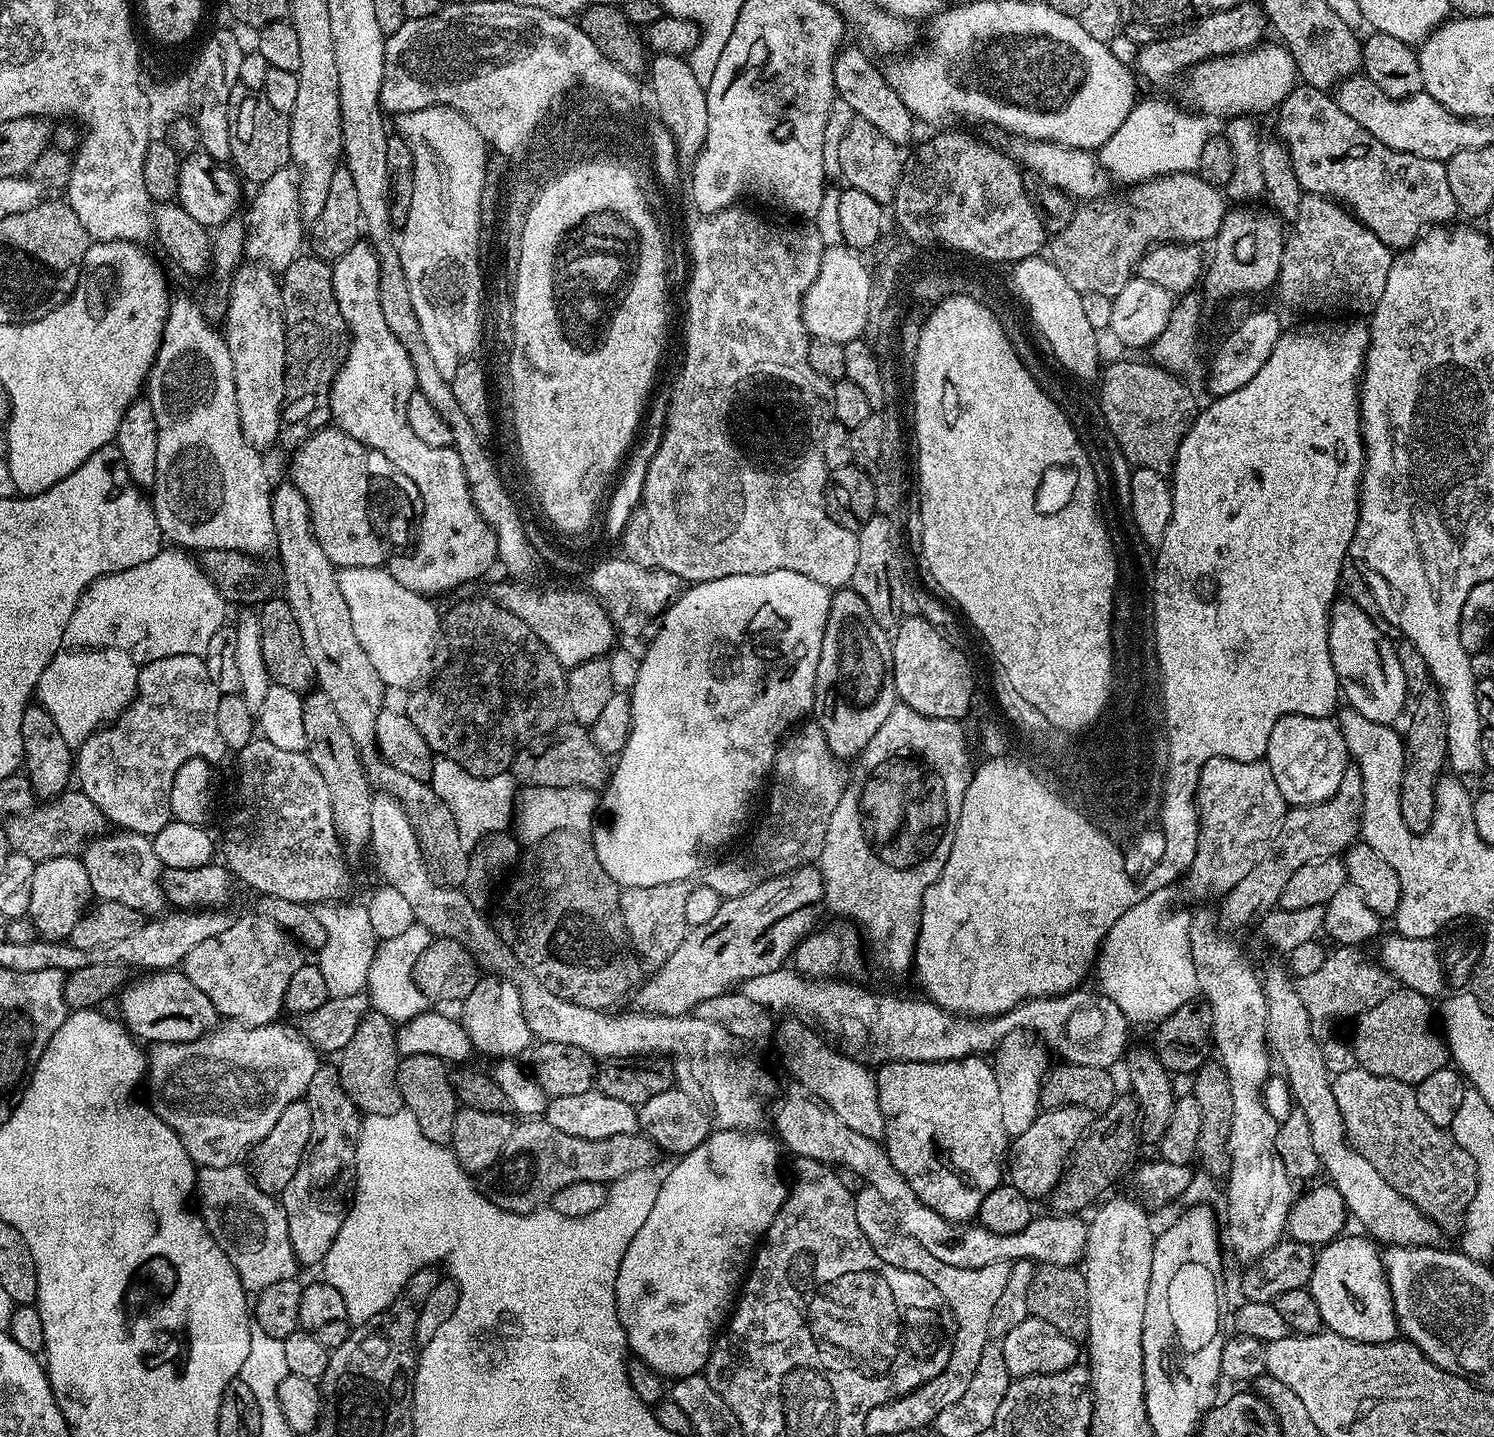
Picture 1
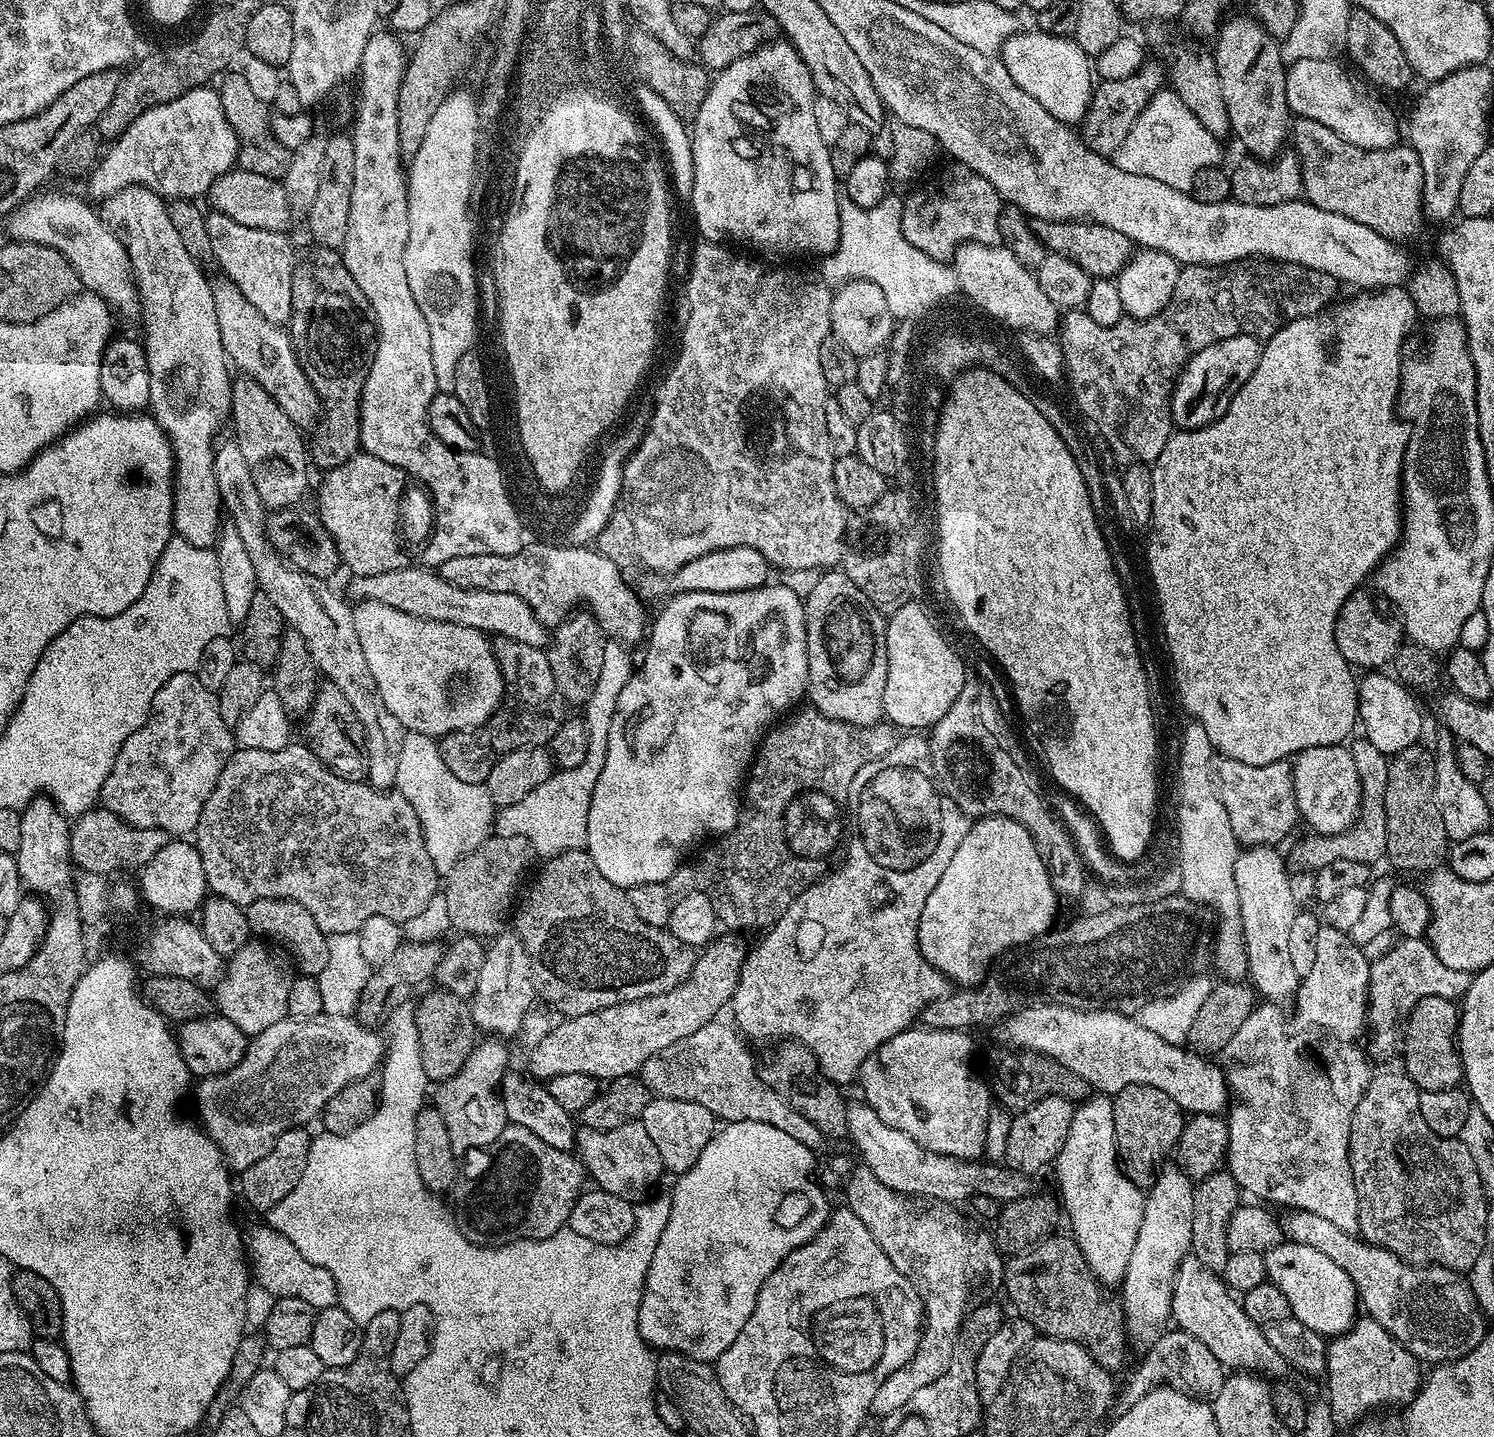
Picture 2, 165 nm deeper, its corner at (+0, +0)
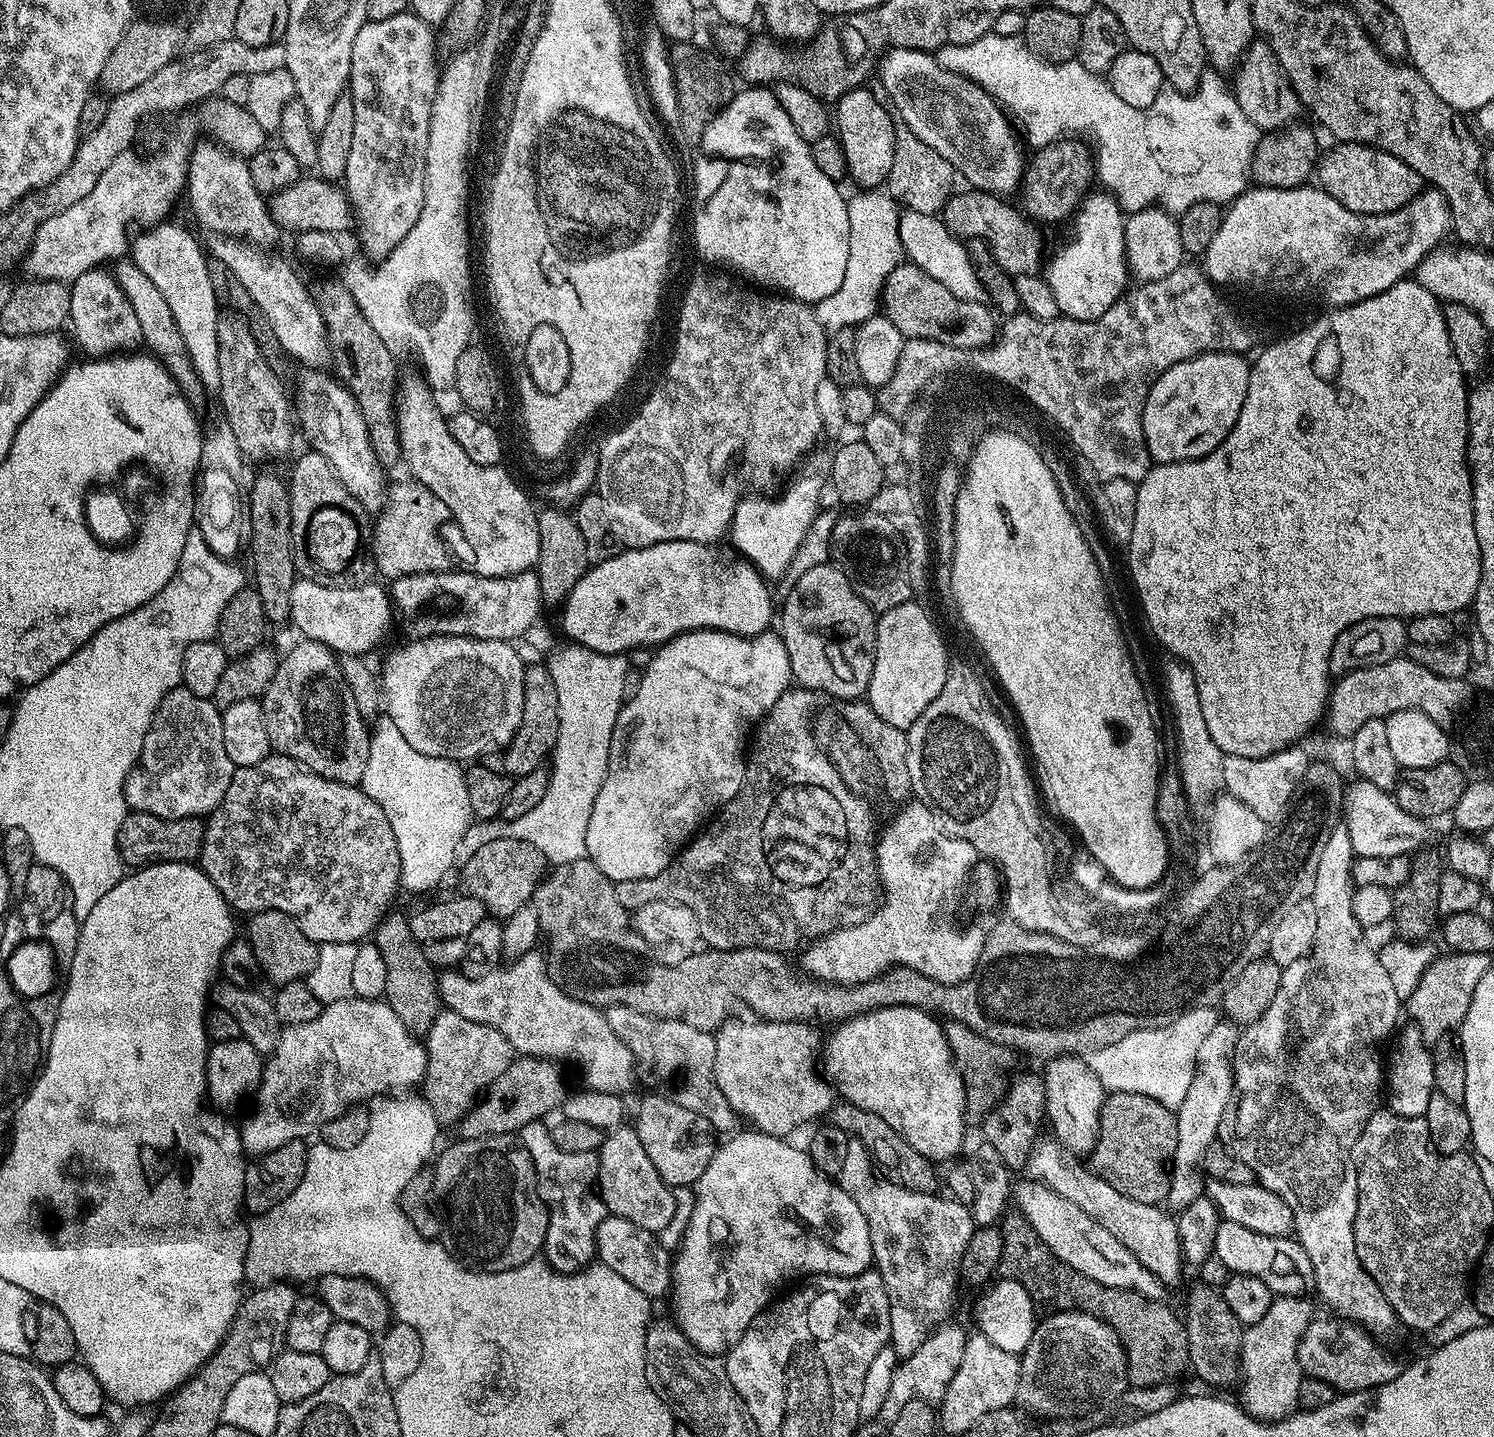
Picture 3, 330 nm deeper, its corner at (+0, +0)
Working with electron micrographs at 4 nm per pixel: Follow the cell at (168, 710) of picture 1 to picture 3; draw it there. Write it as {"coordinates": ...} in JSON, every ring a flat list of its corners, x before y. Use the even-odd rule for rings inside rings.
{"coordinates":[[183,686,170,689,154,714,140,756,124,783,124,797,129,809,154,814,163,820,191,816,204,818,213,812,218,802,222,802,231,776,237,770,236,765,230,762,230,754,226,754,226,741,222,739,223,717,223,711,209,697,194,694]]}

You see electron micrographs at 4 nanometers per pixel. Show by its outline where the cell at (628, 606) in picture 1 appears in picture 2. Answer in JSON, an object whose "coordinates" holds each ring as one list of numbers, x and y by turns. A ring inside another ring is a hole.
{"coordinates":[[543,542,525,543,518,554,466,554,462,558,450,558,450,562,442,562,438,569,440,577,454,586,462,586,470,590,492,590,502,594,518,594,522,602,530,606,530,610,546,626,555,626,569,615,577,606,583,605,600,623,601,633,613,641,625,646,633,646,645,639,650,628,650,612,644,609,645,601,624,581,625,573,610,558,591,547,564,547]]}

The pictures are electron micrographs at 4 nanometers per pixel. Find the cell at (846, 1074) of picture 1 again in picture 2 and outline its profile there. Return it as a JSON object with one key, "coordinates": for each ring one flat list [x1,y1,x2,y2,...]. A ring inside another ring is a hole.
{"coordinates":[[863,1102,849,1103,846,1114,848,1123,847,1139,860,1151,859,1159,863,1167,868,1168,890,1190,900,1193,905,1198,925,1196,928,1200,945,1200,952,1204,955,1200,971,1201,973,1196,986,1194,1001,1202,1017,1200,1033,1191,1032,1184,1023,1172,1015,1172,1000,1162,981,1162,976,1158,939,1156,937,1152,926,1150,910,1134,894,1126,886,1126,882,1118],[864,1159,864,1160,862,1160],[984,1163,984,1164,980,1164]]}

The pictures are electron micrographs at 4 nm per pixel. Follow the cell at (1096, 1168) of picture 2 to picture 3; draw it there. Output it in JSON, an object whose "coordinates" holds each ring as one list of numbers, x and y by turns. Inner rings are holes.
{"coordinates":[[1080,1054,1054,1056,1047,1061,1048,1069,1042,1072,1047,1123,1050,1128,1052,1124,1053,1134,1069,1148,1065,1149,1077,1157,1087,1157,1096,1149,1096,1139,1100,1133,1100,1111,1106,1095,1106,1084,1101,1073,1099,1076,1084,1060,1087,1059]]}

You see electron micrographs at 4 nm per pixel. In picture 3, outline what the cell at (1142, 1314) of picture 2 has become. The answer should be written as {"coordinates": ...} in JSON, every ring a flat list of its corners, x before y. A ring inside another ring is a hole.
{"coordinates":[[1221,1018,1216,1024,1216,1029,1213,1032,1211,1029,1210,1035,1205,1034,1202,1038,1202,1047,1196,1055,1196,1071,1192,1074,1190,1086,1179,1097,1180,1108,1175,1109,1178,1122,1178,1150,1174,1150,1172,1159,1170,1194,1166,1201,1169,1209,1184,1209,1195,1199,1205,1195,1206,1180,1202,1175,1204,1155,1212,1144,1217,1143,1222,1114,1228,1109,1232,1098,1232,1087,1236,1077,1232,1072,1232,1063,1241,1031,1241,1025,1230,1019],[1212,1036,1218,1043,1224,1044,1224,1048,1212,1049]]}

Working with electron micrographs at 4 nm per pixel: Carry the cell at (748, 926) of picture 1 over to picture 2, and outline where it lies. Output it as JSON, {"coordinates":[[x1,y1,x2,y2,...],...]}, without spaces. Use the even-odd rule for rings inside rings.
{"coordinates":[[724,935,728,936,713,939,697,955,692,973,670,990,641,1000,606,1006,590,1014,561,1019,561,1024,554,1025,537,1042,528,1060,527,1071,540,1082,550,1081,558,1074,586,1074,598,1082,607,1082,639,1073,646,1058,687,1040,694,1030,717,1019,716,1011,731,1001,736,989,746,947,736,937,739,935]]}

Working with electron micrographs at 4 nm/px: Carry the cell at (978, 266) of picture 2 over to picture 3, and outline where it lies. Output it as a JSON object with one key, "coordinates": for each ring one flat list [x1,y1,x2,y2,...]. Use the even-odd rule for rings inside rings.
{"coordinates":[[907,210,901,211,900,237,905,257,919,266,923,272,930,274,934,282,942,282,942,286,946,286,950,294,967,300,983,301,985,299,983,282,979,280,979,274,976,273,976,268,968,256,965,241,955,236,944,225,939,215,927,216]]}

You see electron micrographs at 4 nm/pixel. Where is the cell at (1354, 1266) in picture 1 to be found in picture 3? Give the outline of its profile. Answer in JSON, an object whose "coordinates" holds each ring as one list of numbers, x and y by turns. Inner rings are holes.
{"coordinates":[[1224,1220,1217,1230,1214,1256,1228,1268,1229,1273,1250,1274,1262,1278,1276,1296,1304,1296,1307,1288,1313,1287,1310,1258,1300,1241,1288,1236,1267,1236,1254,1234,1238,1222]]}

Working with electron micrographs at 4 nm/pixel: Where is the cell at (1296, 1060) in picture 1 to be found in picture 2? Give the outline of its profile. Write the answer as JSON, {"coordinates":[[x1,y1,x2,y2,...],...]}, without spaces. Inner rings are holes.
{"coordinates":[[1267,844,1248,846,1240,851,1234,862,1234,883,1238,885,1244,949,1248,955,1247,979,1261,997,1272,1002,1291,1001,1302,979,1294,971,1289,945,1290,926,1298,911,1296,892,1288,877,1289,865,1285,857,1284,860,1280,857,1280,850]]}

